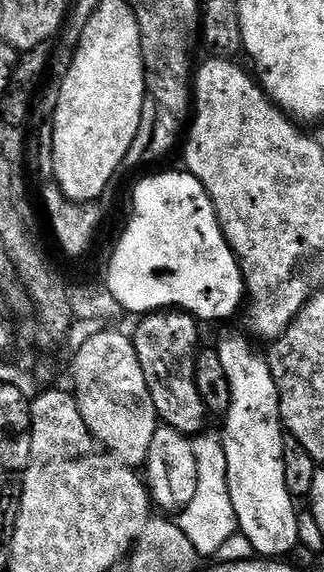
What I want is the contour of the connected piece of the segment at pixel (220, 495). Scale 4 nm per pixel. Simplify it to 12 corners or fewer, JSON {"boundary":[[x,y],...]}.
{"boundary":[[222,436],[193,439],[195,497],[179,526],[198,556],[238,534]]}

